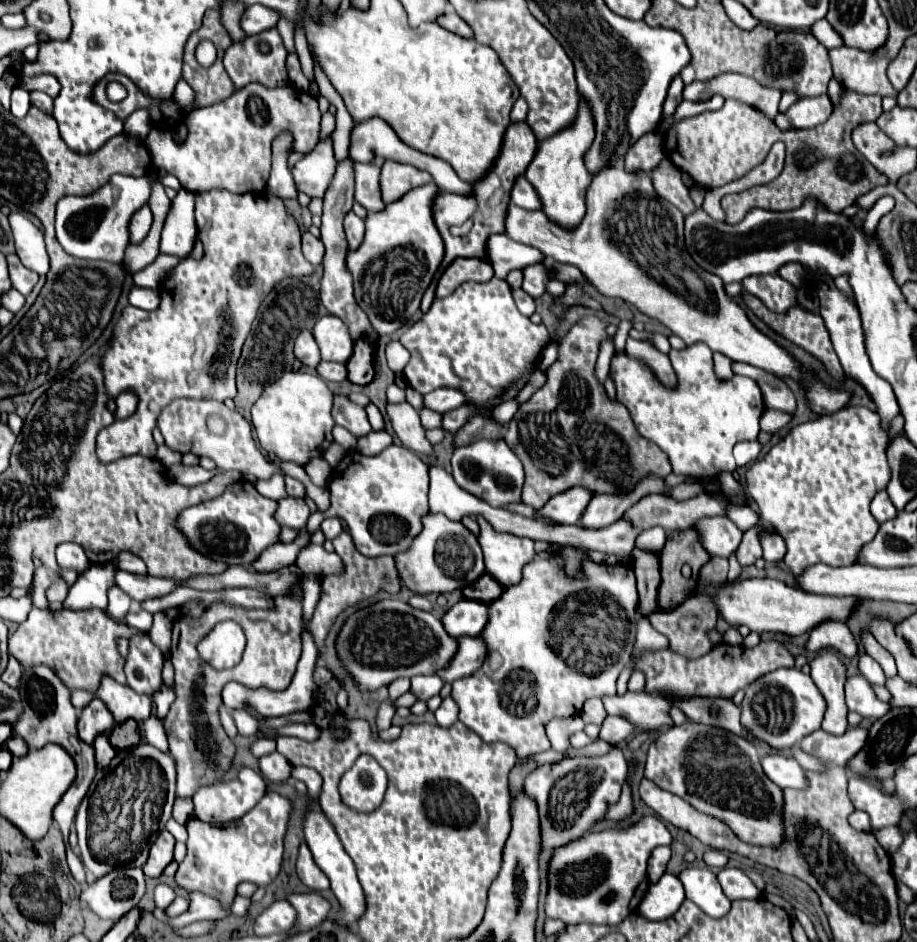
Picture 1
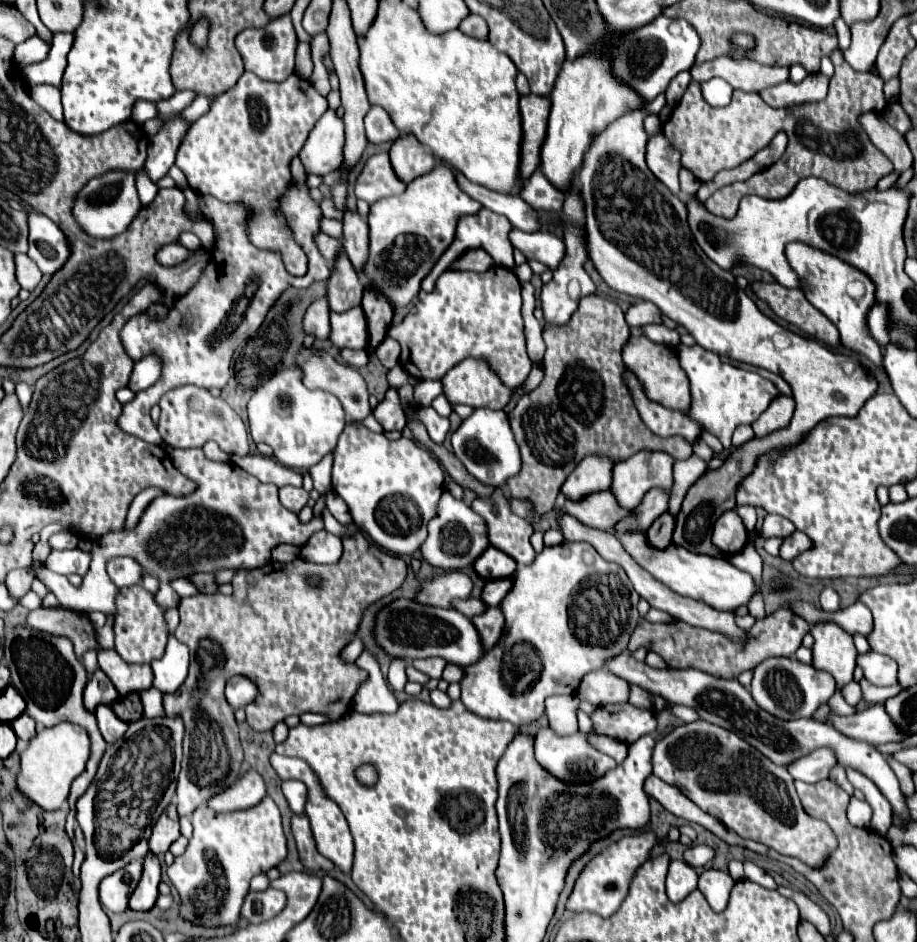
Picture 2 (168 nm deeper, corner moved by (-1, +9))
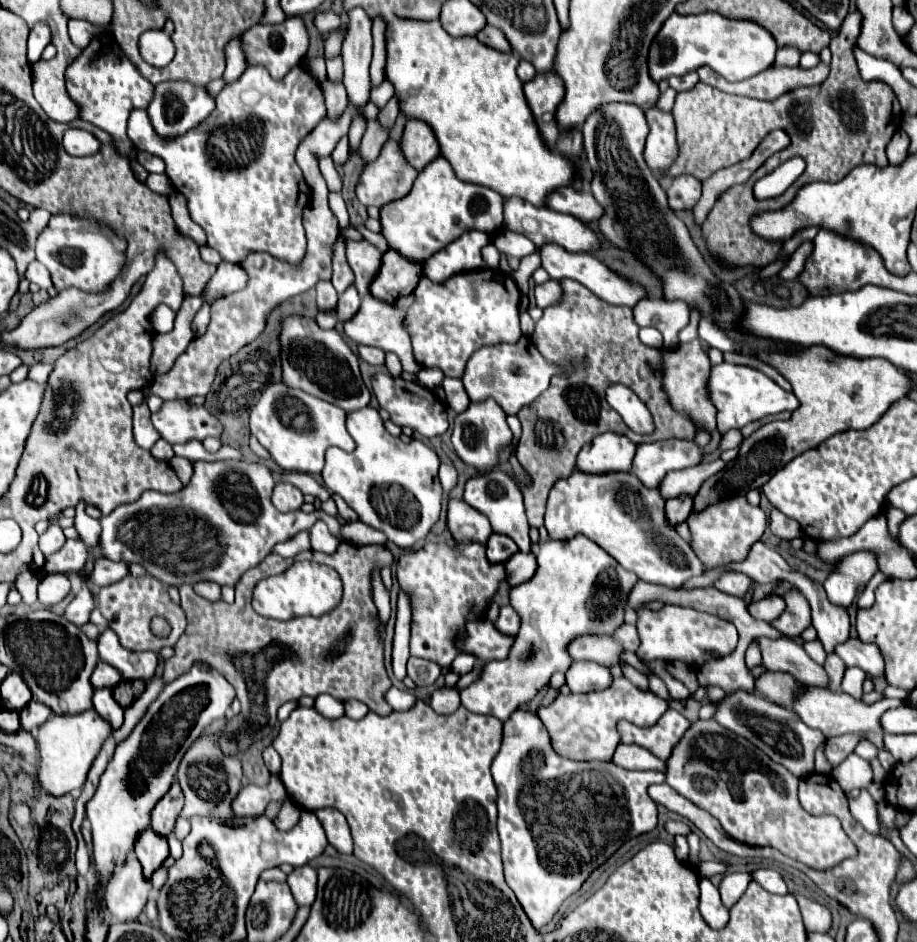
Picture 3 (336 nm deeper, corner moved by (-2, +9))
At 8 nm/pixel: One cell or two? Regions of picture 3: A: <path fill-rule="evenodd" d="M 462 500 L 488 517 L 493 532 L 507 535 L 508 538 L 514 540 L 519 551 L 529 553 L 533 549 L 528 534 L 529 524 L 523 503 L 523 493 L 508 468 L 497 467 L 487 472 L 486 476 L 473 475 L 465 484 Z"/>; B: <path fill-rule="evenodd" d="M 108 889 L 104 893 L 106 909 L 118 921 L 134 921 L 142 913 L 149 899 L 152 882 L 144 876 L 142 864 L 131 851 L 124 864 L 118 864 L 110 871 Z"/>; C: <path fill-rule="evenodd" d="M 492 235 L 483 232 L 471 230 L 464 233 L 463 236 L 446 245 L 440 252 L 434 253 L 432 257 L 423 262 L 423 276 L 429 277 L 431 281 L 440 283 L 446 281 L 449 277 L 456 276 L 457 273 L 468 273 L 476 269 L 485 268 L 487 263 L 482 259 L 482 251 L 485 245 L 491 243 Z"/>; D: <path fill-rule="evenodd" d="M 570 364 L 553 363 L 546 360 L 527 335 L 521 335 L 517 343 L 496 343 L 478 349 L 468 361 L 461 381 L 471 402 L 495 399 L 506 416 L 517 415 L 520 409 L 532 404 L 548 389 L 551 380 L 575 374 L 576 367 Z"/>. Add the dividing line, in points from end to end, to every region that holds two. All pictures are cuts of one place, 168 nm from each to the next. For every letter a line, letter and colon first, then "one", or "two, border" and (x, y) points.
A: one
B: one
C: one
D: one

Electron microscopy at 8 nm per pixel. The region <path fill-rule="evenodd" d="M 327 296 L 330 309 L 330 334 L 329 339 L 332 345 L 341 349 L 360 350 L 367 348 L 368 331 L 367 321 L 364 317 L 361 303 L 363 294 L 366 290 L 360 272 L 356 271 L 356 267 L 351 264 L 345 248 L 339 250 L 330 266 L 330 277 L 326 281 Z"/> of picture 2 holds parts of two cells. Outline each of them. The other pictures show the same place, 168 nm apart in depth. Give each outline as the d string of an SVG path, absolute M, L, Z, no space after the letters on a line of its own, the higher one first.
M345 248L339 250L330 266L330 277L326 281L330 311L343 313L361 306L366 290L360 272L351 264Z
M357 306L343 313L330 311L329 339L339 350L366 350L368 331L363 308Z

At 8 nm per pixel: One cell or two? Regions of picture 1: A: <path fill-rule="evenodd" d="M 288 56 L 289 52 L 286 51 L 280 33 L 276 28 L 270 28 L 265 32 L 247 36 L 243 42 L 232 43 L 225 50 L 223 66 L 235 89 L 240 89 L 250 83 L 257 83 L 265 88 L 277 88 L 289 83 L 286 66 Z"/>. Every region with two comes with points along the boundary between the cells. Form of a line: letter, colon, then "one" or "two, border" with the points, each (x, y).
A: one

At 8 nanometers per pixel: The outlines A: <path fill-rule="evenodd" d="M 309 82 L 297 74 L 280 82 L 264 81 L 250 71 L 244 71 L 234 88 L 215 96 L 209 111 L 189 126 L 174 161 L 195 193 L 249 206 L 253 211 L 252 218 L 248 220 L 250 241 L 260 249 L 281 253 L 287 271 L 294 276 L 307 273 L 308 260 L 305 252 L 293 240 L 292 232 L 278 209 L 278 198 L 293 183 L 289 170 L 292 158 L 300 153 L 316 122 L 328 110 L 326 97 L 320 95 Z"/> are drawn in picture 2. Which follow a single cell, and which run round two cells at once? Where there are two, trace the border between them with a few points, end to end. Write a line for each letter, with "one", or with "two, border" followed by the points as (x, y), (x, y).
A: one

